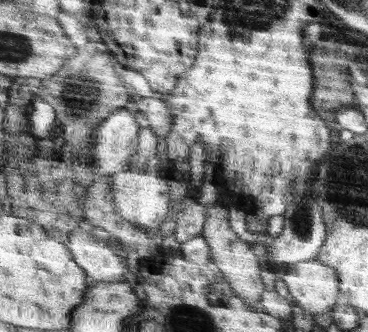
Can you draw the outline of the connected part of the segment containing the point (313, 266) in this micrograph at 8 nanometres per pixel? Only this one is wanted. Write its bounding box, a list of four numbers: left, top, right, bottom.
[281,257,342,314]

